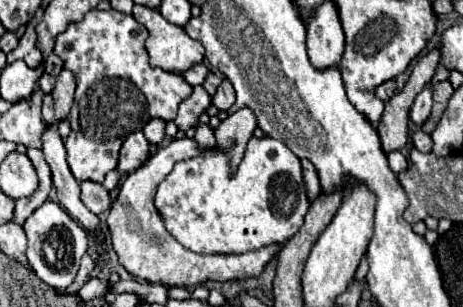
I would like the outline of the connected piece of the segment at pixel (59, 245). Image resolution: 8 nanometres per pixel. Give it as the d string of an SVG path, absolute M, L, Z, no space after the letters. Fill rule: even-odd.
M44 201L26 219L24 231L26 231L26 237L28 237L28 261L30 261L30 267L34 269L34 273L46 285L50 285L56 291L64 291L76 279L76 273L78 273L78 267L80 267L80 259L82 259L82 255L88 249L86 231L58 203L52 203L52 201ZM44 243L48 243L56 251L56 263L54 265L48 265L48 261L44 257L44 251L42 251Z

